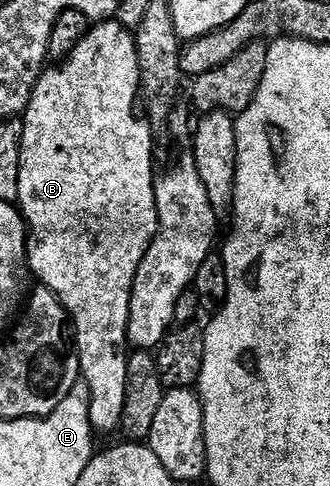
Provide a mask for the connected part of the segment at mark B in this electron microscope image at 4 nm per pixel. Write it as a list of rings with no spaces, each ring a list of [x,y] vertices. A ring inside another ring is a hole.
[[[109,18],[103,22],[96,22],[89,27],[88,32],[82,38],[82,42],[78,42],[74,46],[74,50],[68,55],[67,60],[63,61],[59,66],[45,67],[44,71],[40,73],[38,82],[32,91],[32,101],[28,103],[28,109],[24,111],[22,123],[24,126],[24,133],[20,136],[20,173],[18,174],[18,194],[20,195],[18,207],[22,215],[24,215],[24,223],[28,229],[28,267],[31,275],[36,276],[43,287],[51,290],[64,304],[65,310],[68,312],[69,321],[74,325],[74,335],[76,338],[76,350],[80,354],[80,375],[82,383],[90,390],[90,422],[93,429],[97,433],[100,432],[116,432],[120,426],[120,419],[122,418],[122,406],[126,402],[126,382],[128,381],[128,357],[130,355],[129,345],[126,343],[128,338],[128,319],[130,318],[130,294],[134,286],[134,278],[138,274],[138,266],[142,262],[142,258],[146,254],[146,250],[150,250],[150,242],[154,242],[156,231],[160,228],[160,211],[156,208],[156,181],[158,179],[157,173],[152,173],[152,131],[153,125],[147,119],[136,117],[136,108],[138,112],[138,101],[140,100],[140,67],[138,66],[138,50],[136,49],[135,35],[129,29],[122,27],[115,18]]]

